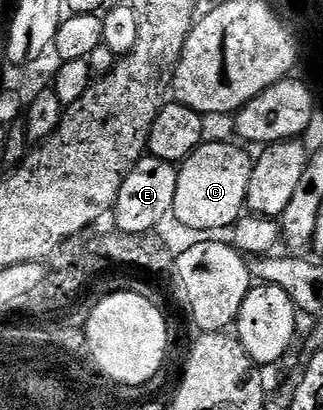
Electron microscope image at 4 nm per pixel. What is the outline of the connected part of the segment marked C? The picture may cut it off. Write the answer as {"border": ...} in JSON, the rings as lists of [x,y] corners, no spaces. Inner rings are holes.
{"border":[[[202,142],[178,167],[176,201],[172,212],[182,227],[190,231],[222,231],[233,228],[247,210],[248,181],[254,159],[245,146],[234,143]]]}

